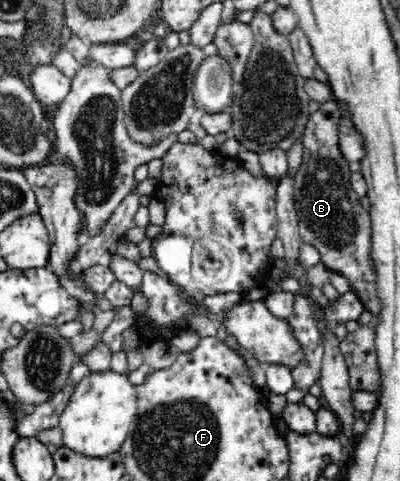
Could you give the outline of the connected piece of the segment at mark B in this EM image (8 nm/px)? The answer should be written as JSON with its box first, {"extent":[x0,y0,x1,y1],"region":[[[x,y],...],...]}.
{"extent":[294,99,381,314],"region":[[[334,99],[323,103],[310,115],[303,132],[303,153],[301,164],[294,175],[294,198],[298,230],[302,243],[315,246],[321,259],[332,272],[339,273],[349,280],[351,291],[359,297],[366,310],[373,314],[381,312],[381,299],[377,297],[377,275],[372,262],[372,223],[369,212],[361,206],[361,197],[352,190],[352,175],[349,161],[341,154],[339,147],[339,120],[346,113],[339,101]]]}

